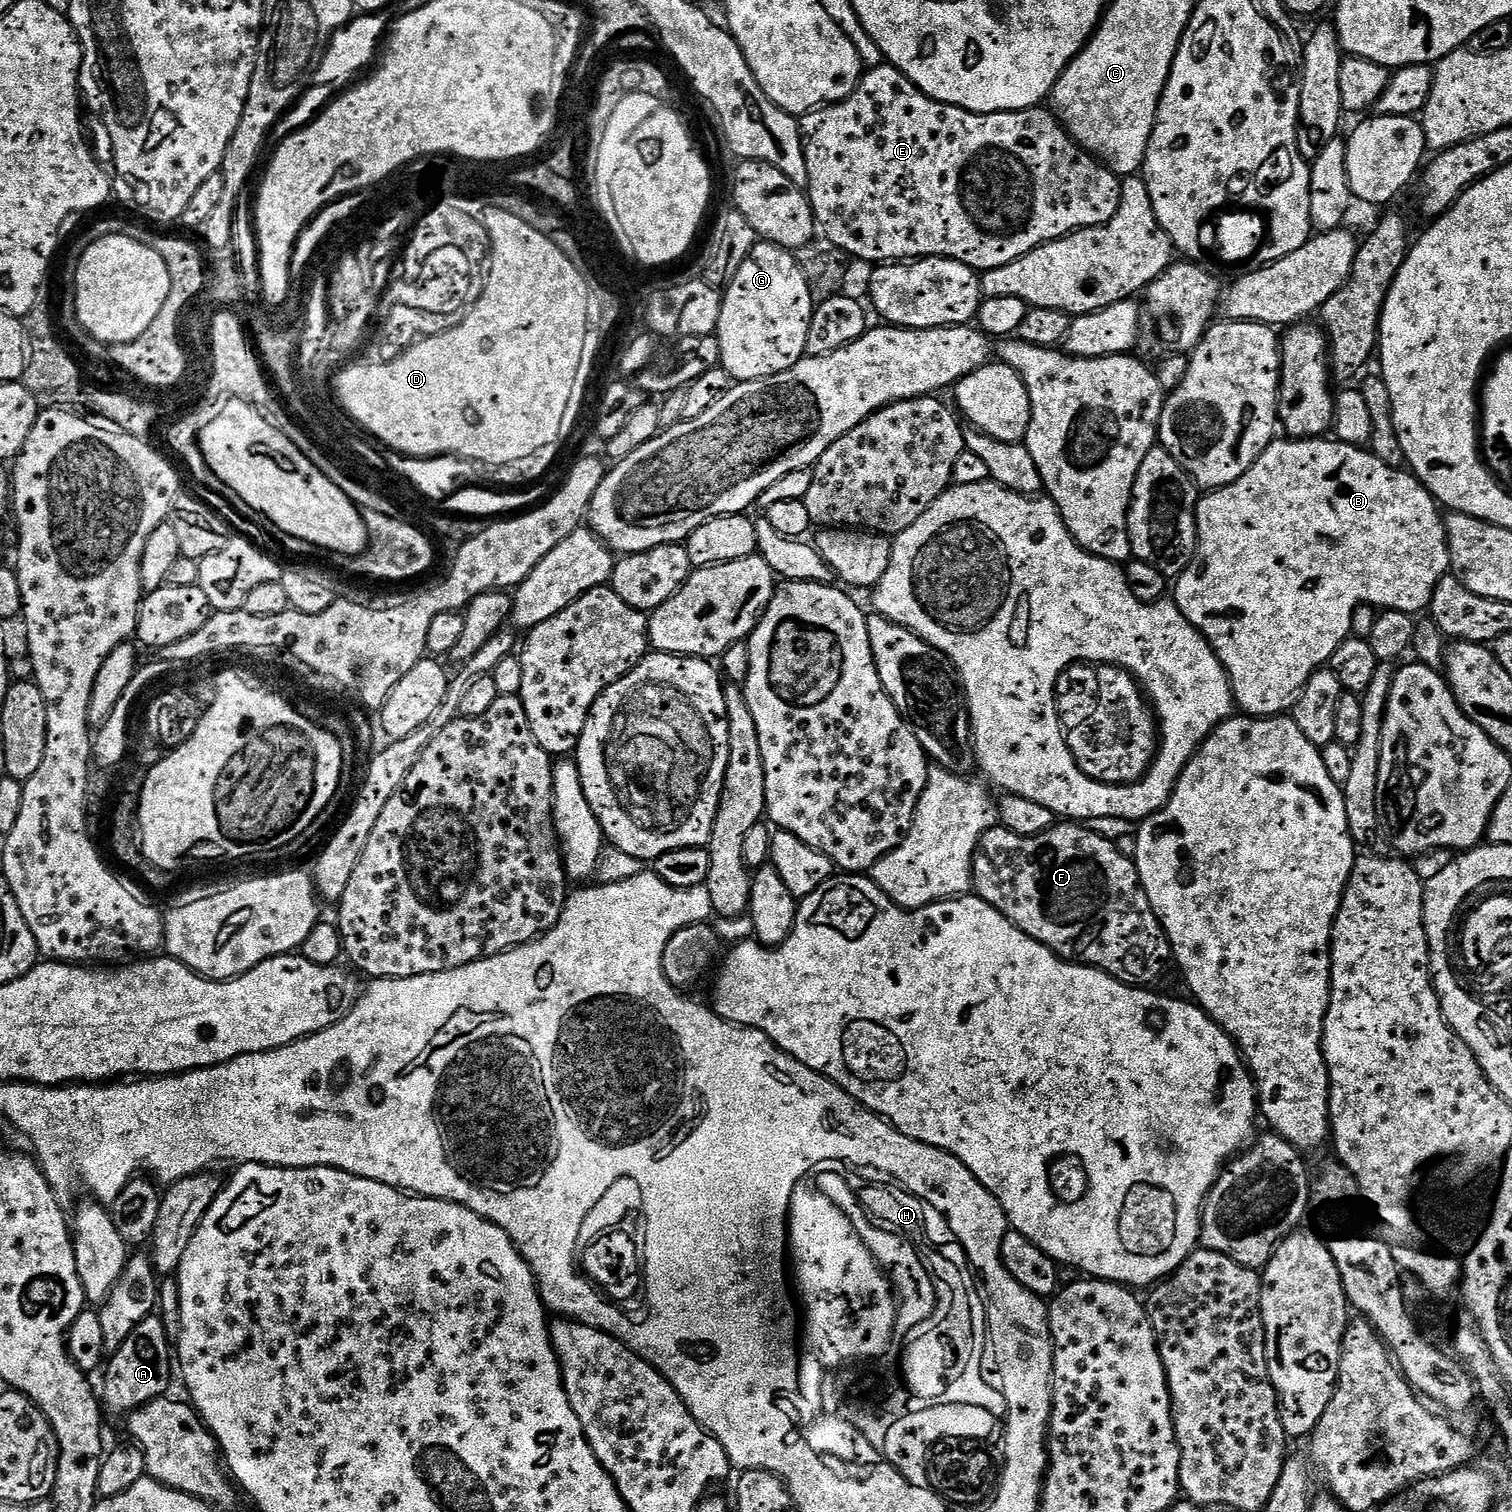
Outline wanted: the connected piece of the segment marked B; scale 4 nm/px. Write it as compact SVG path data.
M1280 438L1273 439L1272 443L1269 444L1268 449L1257 458L1254 463L1250 466L1250 470L1246 470L1246 474L1242 474L1242 478L1238 478L1233 484L1228 484L1224 488L1217 488L1209 491L1200 500L1200 505L1195 505L1194 511L1196 513L1196 550L1192 554L1192 559L1189 560L1187 566L1179 576L1175 577L1174 584L1176 584L1176 593L1174 593L1174 599L1176 604L1182 610L1182 614L1188 621L1197 628L1203 636L1208 640L1208 645L1214 650L1214 654L1219 658L1222 666L1226 670L1228 675L1228 681L1232 683L1232 699L1235 707L1239 709L1241 713L1249 716L1279 716L1281 714L1291 713L1292 708L1296 704L1296 699L1300 696L1300 691L1306 686L1308 679L1312 677L1315 672L1323 669L1325 665L1331 661L1334 650L1338 650L1338 646L1343 640L1349 639L1351 630L1351 616L1354 614L1354 610L1360 604L1368 604L1375 610L1387 610L1393 608L1399 612L1406 612L1409 614L1417 614L1429 607L1432 602L1432 594L1436 589L1436 583L1440 581L1444 575L1449 571L1450 561L1448 559L1448 543L1446 524L1442 519L1440 520L1441 509L1438 507L1438 502L1431 494L1429 494L1427 488L1412 475L1411 471L1403 470L1399 472L1396 468L1391 468L1384 459L1381 458L1375 451L1364 452L1363 447L1355 444L1343 444L1340 440L1335 438Z

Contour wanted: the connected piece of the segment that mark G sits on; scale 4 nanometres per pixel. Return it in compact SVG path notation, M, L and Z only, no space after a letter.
M756 243L722 292L718 326L714 333L716 348L720 351L719 367L736 382L757 380L790 370L806 355L806 330L813 307L812 295L806 286L804 275L796 265L795 255L789 249L779 248L776 244Z

